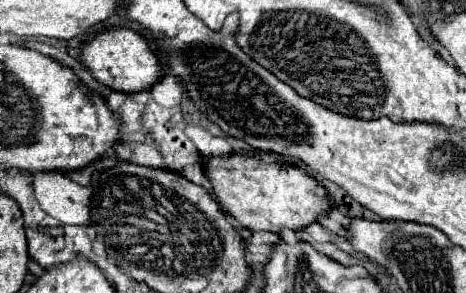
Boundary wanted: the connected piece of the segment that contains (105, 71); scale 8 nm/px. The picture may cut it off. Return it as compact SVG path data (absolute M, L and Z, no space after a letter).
M110 29L110 31L98 35L84 47L82 63L90 69L90 73L102 85L108 85L108 87L112 87L116 91L124 91L124 93L148 91L162 77L158 55L148 45L146 37L134 29Z

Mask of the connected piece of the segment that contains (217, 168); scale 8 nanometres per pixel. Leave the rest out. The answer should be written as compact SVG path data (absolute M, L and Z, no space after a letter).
M236 153L228 157L206 157L204 171L210 177L214 197L222 209L250 231L272 231L278 235L282 229L298 231L316 223L318 217L326 215L334 205L324 185L302 169L294 165L264 163L256 155Z

